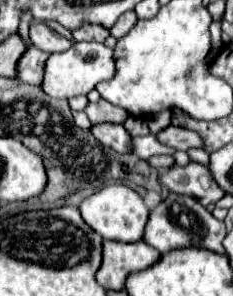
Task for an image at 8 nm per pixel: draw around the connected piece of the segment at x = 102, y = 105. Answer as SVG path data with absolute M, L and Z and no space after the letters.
M99 99L97 103L89 103L85 107L85 113L93 125L97 125L97 123L123 123L129 117L129 113L125 109L115 107L105 99Z

